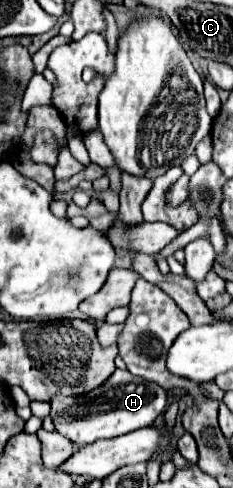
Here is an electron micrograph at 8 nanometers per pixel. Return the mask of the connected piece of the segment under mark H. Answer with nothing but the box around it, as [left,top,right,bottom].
[51,370,169,444]

